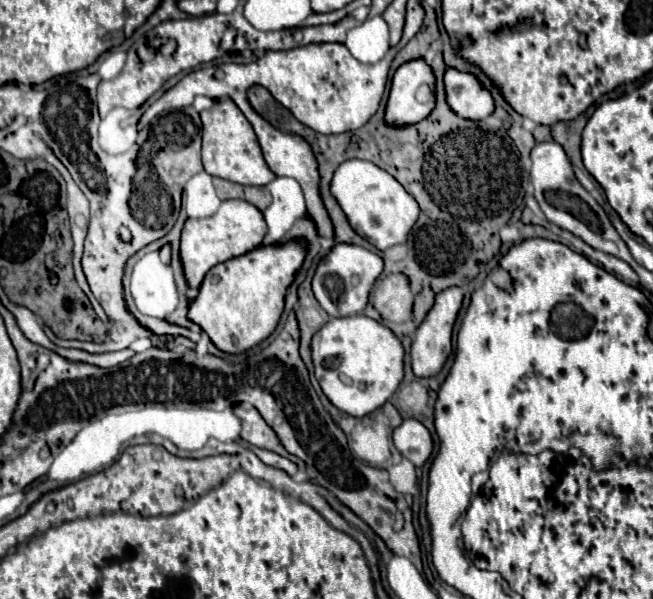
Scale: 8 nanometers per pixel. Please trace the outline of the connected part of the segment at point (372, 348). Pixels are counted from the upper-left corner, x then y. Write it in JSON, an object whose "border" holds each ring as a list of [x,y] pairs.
{"border":[[[368,316],[330,318],[312,336],[310,352],[324,396],[350,416],[362,418],[380,408],[396,392],[404,376],[404,348],[400,340],[384,324]]]}

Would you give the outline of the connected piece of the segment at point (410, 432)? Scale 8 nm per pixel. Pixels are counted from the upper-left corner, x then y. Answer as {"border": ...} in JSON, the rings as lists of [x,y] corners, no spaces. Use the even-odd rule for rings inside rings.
{"border":[[[404,420],[398,428],[394,428],[392,438],[400,454],[414,466],[422,466],[432,452],[432,436],[418,420]]]}

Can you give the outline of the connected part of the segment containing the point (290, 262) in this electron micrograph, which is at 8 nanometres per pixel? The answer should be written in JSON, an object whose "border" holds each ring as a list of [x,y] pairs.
{"border":[[[292,240],[282,246],[258,246],[244,256],[214,266],[206,274],[198,296],[190,302],[188,320],[198,324],[212,344],[226,354],[242,354],[254,348],[274,332],[284,310],[286,288],[302,266],[304,254],[306,242]]]}

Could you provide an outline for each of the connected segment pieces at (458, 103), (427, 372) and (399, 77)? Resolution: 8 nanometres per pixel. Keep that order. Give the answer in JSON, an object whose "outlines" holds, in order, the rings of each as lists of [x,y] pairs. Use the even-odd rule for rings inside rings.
{"outlines":[[[[448,68],[444,72],[446,102],[452,112],[466,120],[484,120],[494,110],[494,100],[472,74]]],[[[456,286],[446,288],[446,290],[436,294],[434,306],[426,314],[424,322],[418,326],[416,338],[414,338],[412,348],[410,348],[412,370],[416,376],[434,376],[436,372],[440,372],[446,358],[450,356],[450,352],[452,352],[452,326],[454,326],[454,320],[458,316],[458,310],[462,306],[462,298],[464,298],[464,290],[456,288]],[[442,352],[444,352],[444,360],[442,360]]],[[[410,60],[402,64],[394,78],[386,102],[386,126],[410,126],[428,116],[434,108],[434,74],[424,60]]]]}

